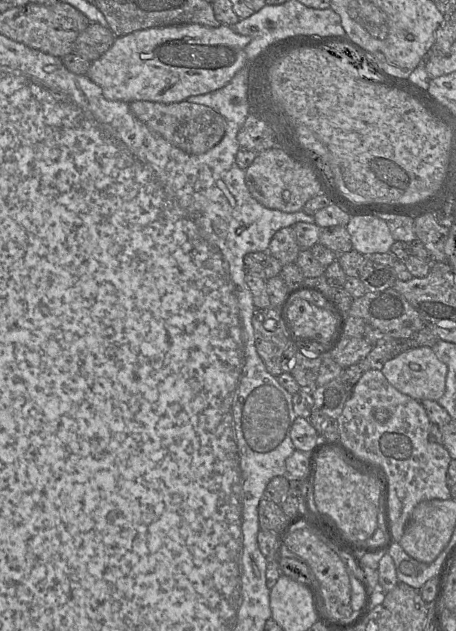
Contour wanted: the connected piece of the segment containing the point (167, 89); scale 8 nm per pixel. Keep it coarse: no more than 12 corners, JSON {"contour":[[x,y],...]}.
{"contour":[[176,24],[116,37],[87,76],[110,101],[223,88],[250,37]]}

